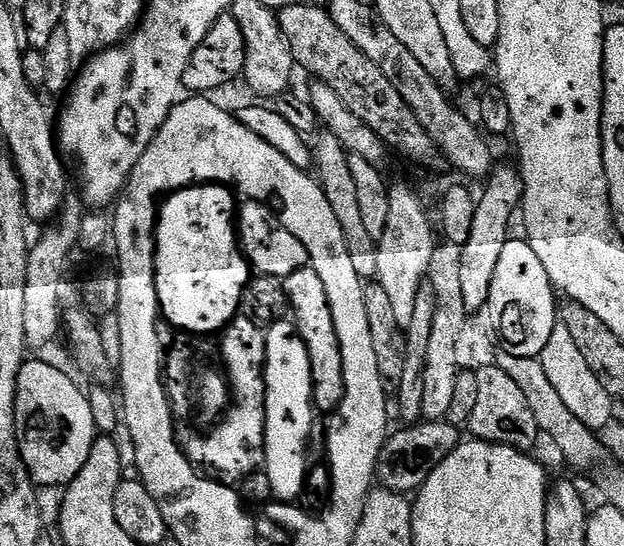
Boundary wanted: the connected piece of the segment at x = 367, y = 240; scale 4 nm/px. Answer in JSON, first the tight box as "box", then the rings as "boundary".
{"box":[311,132,379,279],"boundary":[[[318,132],[315,140],[311,145],[315,177],[327,195],[327,203],[331,203],[331,211],[335,211],[335,219],[339,219],[339,227],[343,230],[343,239],[347,239],[347,255],[351,255],[355,275],[362,279],[376,278],[379,271],[378,238],[372,237],[363,223],[363,211],[359,207],[359,190],[355,188],[355,178],[351,175],[350,154],[343,147],[343,143],[339,143],[339,139],[329,132]]]}

